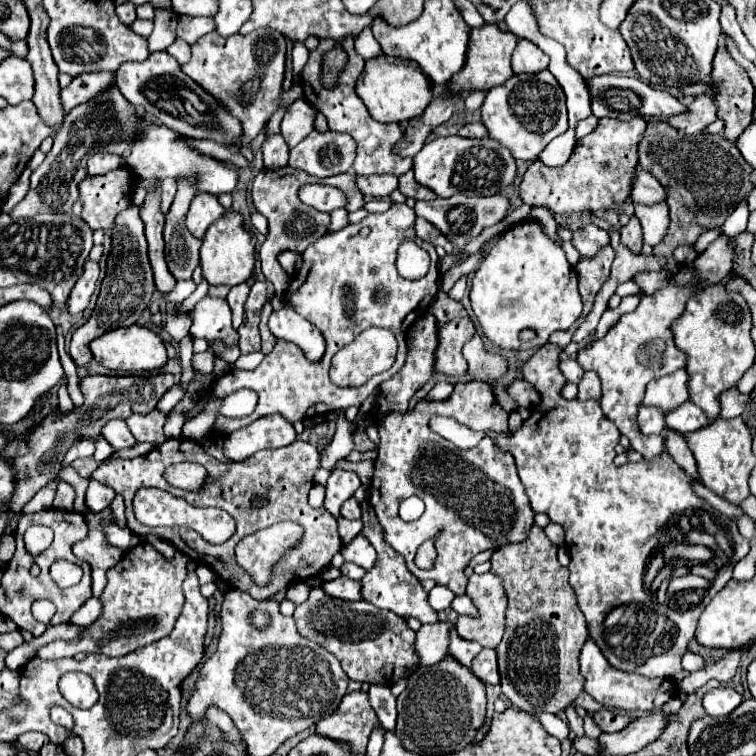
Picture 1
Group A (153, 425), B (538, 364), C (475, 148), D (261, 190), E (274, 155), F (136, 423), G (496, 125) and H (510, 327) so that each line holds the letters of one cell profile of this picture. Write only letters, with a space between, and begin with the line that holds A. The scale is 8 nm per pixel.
A F
B
C
D
E
G
H

